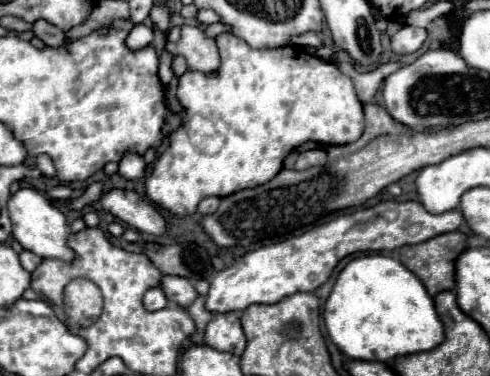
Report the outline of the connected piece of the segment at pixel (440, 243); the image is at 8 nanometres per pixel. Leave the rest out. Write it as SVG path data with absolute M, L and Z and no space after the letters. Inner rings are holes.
M447 232L447 234L435 236L427 242L415 244L415 246L403 246L399 250L399 260L425 284L427 292L431 296L435 296L437 292L455 288L455 262L467 248L469 248L469 244L467 244L467 236L463 232Z

